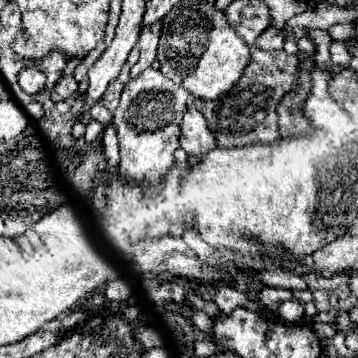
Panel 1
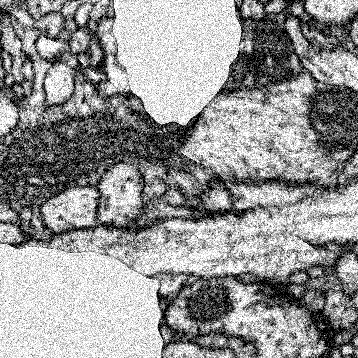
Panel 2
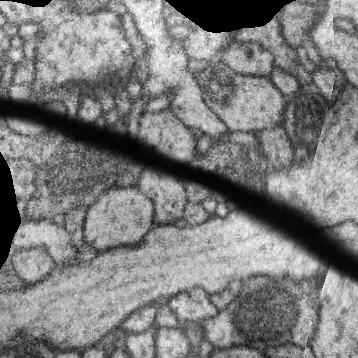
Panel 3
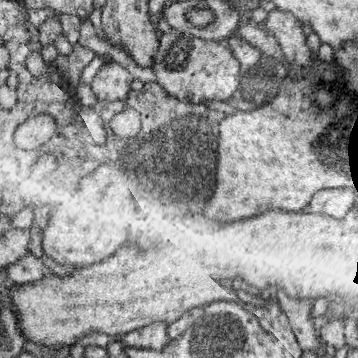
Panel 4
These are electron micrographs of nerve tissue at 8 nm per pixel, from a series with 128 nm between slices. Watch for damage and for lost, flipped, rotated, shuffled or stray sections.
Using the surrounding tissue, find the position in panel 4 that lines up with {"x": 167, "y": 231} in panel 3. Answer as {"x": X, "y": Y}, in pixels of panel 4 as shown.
{"x": 132, "y": 266}

